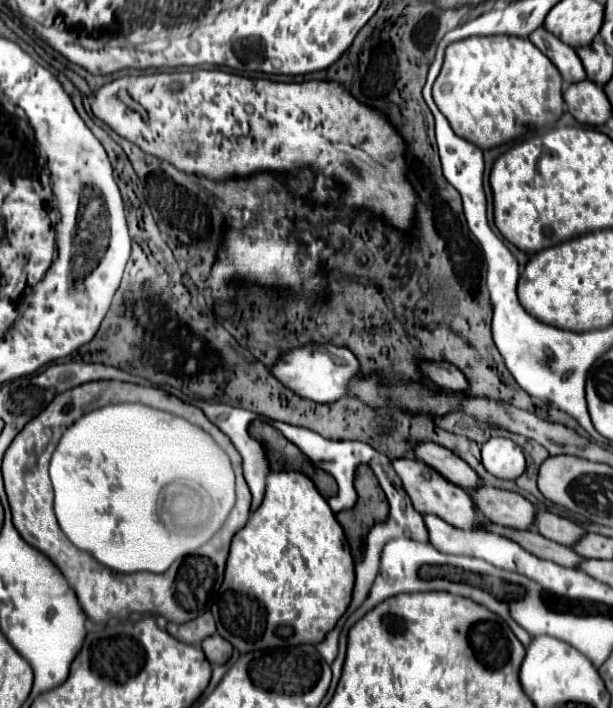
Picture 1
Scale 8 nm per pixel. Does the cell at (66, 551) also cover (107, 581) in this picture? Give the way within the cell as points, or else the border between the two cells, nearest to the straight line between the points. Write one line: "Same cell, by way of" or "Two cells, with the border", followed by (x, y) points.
Same cell, by way of (83, 572)

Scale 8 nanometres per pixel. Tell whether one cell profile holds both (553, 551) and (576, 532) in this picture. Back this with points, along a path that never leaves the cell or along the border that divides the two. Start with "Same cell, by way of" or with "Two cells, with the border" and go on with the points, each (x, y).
Two cells, with the border (535, 529), (548, 540), (553, 540), (558, 542), (558, 544), (573, 548)

